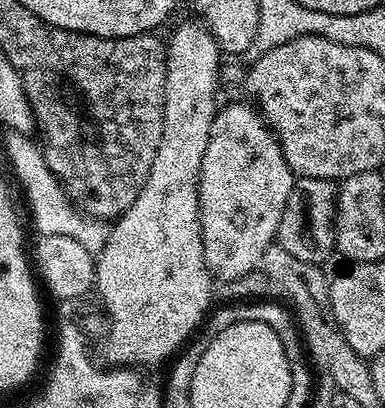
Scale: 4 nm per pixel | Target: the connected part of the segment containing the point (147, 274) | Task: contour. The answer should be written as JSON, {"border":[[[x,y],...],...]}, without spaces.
{"border":[[[195,19],[190,20],[181,22],[172,31],[171,41],[169,37],[166,42],[165,115],[163,116],[163,126],[161,127],[161,143],[157,147],[157,155],[153,155],[153,167],[149,171],[149,179],[145,183],[145,187],[141,187],[135,202],[110,226],[107,242],[95,257],[94,288],[97,293],[99,289],[99,297],[103,300],[103,309],[107,312],[108,319],[111,320],[107,325],[107,334],[103,337],[104,358],[102,357],[102,360],[111,367],[159,365],[166,357],[168,359],[174,358],[192,340],[193,334],[204,324],[205,318],[212,308],[211,284],[213,284],[213,278],[207,270],[207,264],[203,258],[203,229],[199,225],[199,172],[201,171],[201,159],[205,159],[205,147],[209,147],[209,135],[217,112],[215,96],[219,93],[219,57],[221,58],[221,50],[213,39],[213,35],[202,23]]]}

